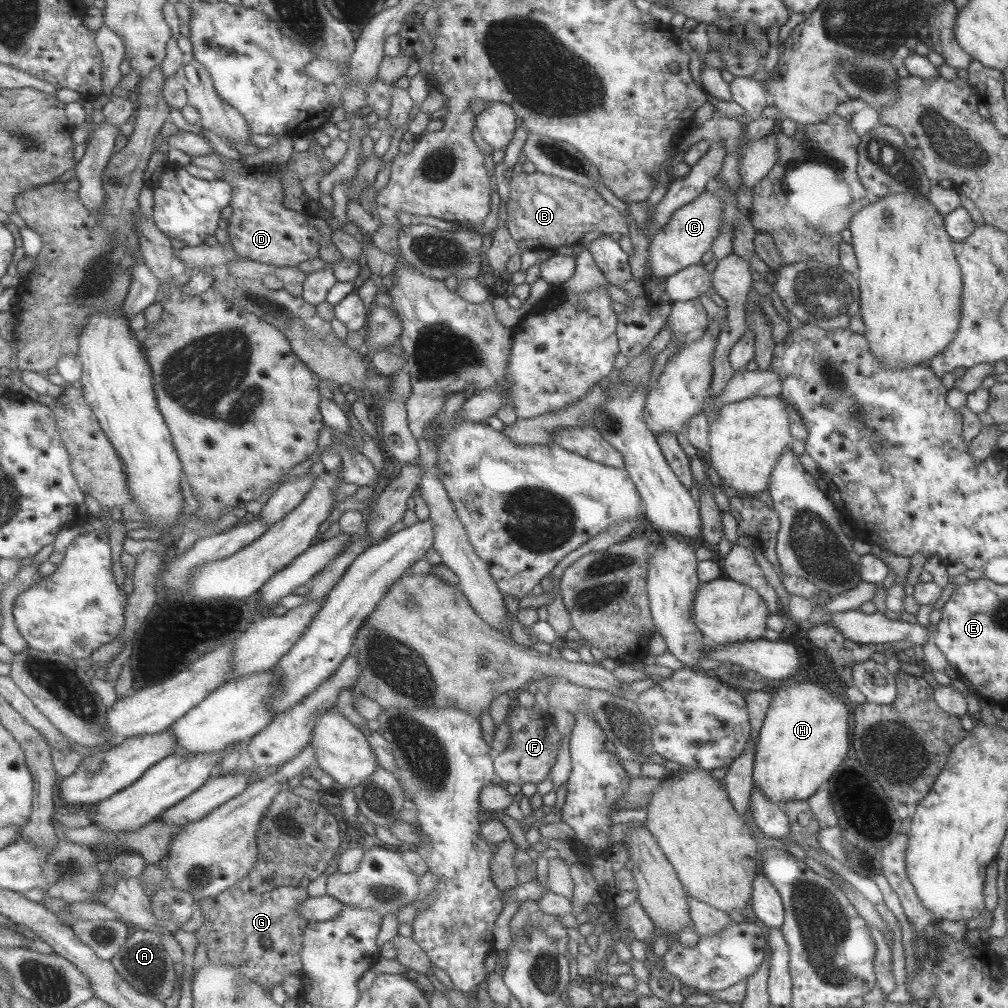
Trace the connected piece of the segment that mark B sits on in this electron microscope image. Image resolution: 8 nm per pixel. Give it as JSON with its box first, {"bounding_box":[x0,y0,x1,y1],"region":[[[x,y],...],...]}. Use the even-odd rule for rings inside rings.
{"bounding_box":[507,170,629,252],"region":[[[521,170],[520,173],[513,175],[510,185],[512,191],[507,202],[507,224],[520,246],[520,252],[529,249],[554,252],[558,246],[579,243],[585,232],[593,230],[604,235],[620,236],[625,236],[629,232],[628,218],[607,203],[599,193],[581,183],[537,170],[534,173]]]}

